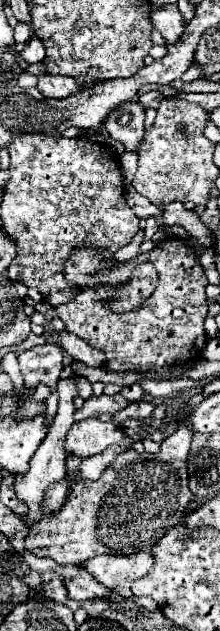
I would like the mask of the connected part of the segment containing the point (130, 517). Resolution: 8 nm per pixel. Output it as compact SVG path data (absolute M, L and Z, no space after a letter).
M179 421L177 431L161 443L157 453L147 455L125 449L97 481L81 481L81 477L77 477L81 457L67 455L67 477L73 477L69 501L65 501L53 517L43 517L29 527L25 549L39 557L51 557L61 565L79 565L95 555L131 555L133 551L151 549L183 519L193 499L187 477L191 439L193 429L189 429L185 421Z

